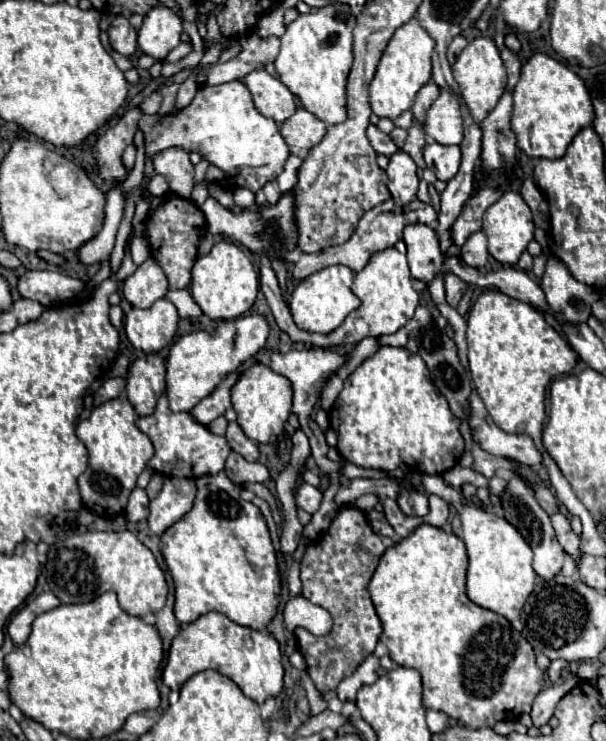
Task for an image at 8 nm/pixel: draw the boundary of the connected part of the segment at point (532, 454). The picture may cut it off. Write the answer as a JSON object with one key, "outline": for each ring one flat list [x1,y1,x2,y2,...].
{"outline":[[473,392,471,394,471,408,473,414,469,418,473,436,479,440,481,448,495,456,507,456,521,464,527,464,545,484,549,484,549,472,543,464,541,450,535,446,533,438,527,434,509,434,503,432,489,416,481,398]]}

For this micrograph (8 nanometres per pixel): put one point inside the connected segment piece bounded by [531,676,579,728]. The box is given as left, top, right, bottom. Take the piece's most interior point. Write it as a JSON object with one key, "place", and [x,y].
{"place":[545,703]}

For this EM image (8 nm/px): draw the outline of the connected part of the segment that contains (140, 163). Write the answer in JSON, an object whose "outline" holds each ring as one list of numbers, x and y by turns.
{"outline":[[142,144,137,147,135,168,129,172,129,176,127,176,127,178,125,178,125,182,121,184,125,194,127,194,131,188,135,188,135,186,139,186,139,184,141,184,145,169,145,158,145,146]]}

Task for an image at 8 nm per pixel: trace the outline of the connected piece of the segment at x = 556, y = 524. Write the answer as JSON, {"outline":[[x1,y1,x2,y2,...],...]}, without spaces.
{"outline":[[557,510,557,512,551,516,551,524,553,524,555,536,557,536,559,544,565,548,565,552,571,554,575,560,579,560,579,556,581,556,581,550,579,550,579,538,577,538,577,534,571,530,567,518]]}

